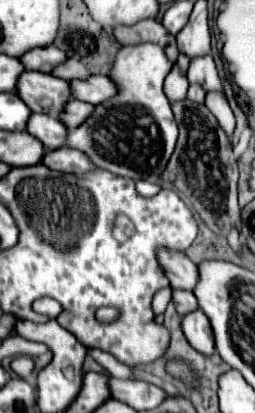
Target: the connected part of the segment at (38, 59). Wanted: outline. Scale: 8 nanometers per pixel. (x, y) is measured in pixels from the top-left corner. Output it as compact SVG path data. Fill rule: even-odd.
M46 45L46 47L36 47L26 51L20 61L28 71L42 71L42 73L50 73L50 69L54 69L54 65L62 63L66 59L66 53L62 53L58 47L54 45Z

